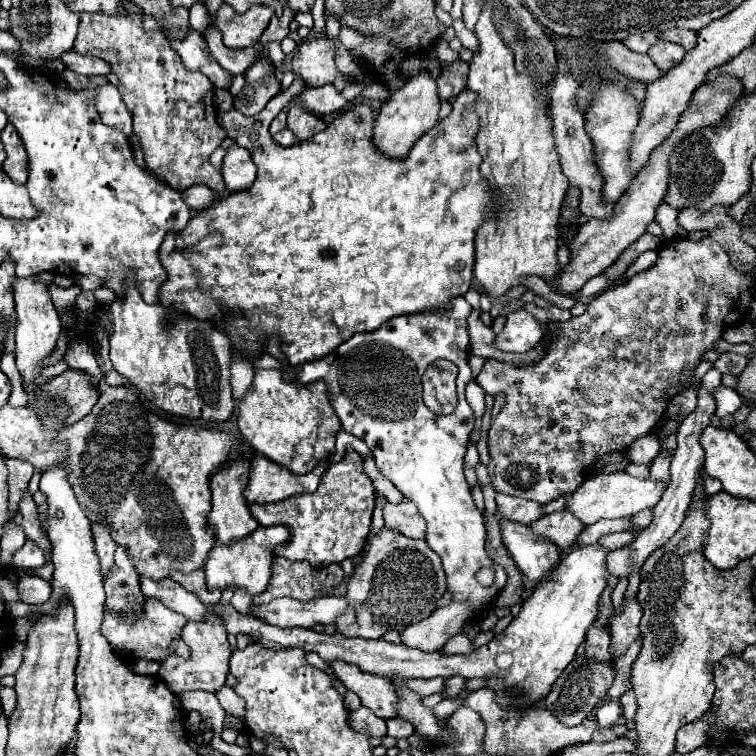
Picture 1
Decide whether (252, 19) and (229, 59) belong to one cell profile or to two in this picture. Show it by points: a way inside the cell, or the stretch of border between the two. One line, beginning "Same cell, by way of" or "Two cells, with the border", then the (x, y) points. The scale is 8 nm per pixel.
Two cells, with the border (211, 25), (214, 26), (214, 29), (218, 30), (218, 33), (221, 33), (227, 48), (240, 50), (258, 45)

